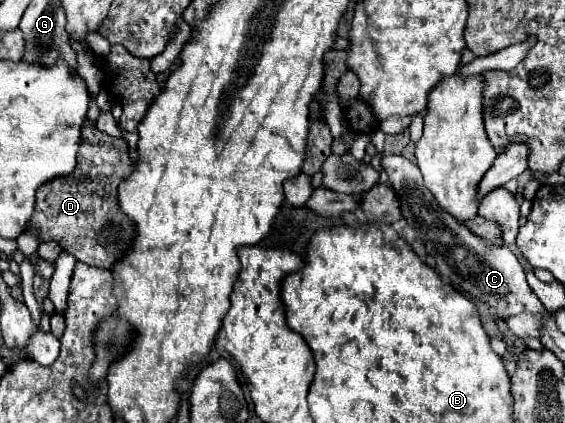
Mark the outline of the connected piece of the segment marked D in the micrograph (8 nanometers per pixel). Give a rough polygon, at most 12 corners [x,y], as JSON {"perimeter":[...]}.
{"perimeter":[[89,118],[73,174],[39,186],[31,224],[111,268],[135,240],[119,210],[127,142]]}

